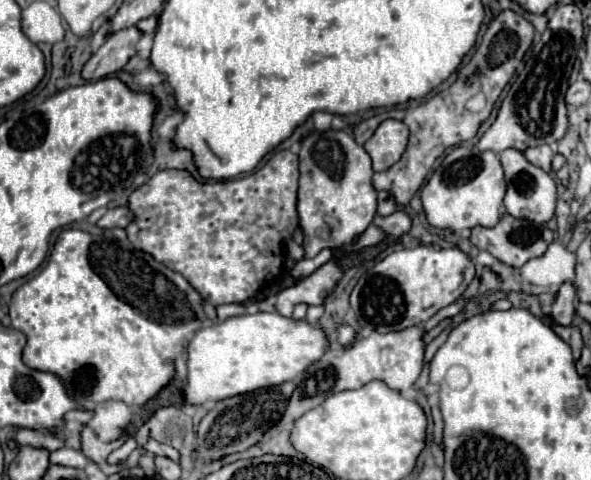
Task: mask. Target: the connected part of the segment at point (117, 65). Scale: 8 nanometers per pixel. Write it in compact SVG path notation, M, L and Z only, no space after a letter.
M133 25L121 31L115 31L105 45L101 45L93 57L83 67L83 79L97 81L107 75L117 73L125 63L135 55L135 45L143 33Z

